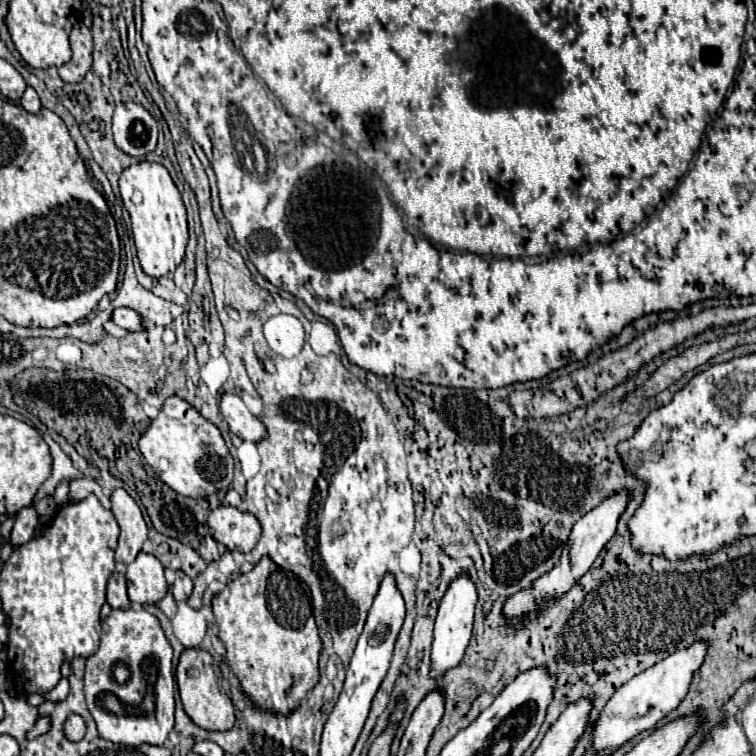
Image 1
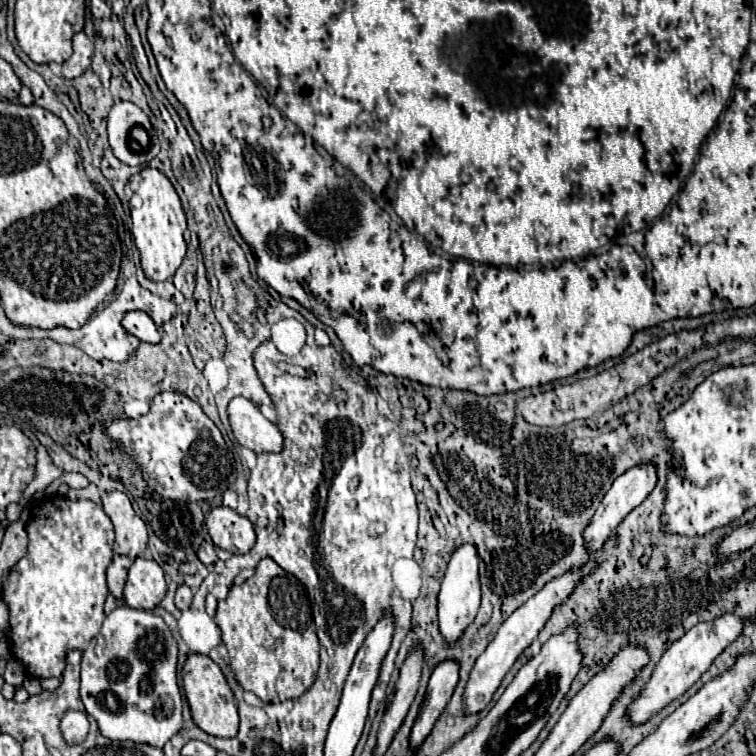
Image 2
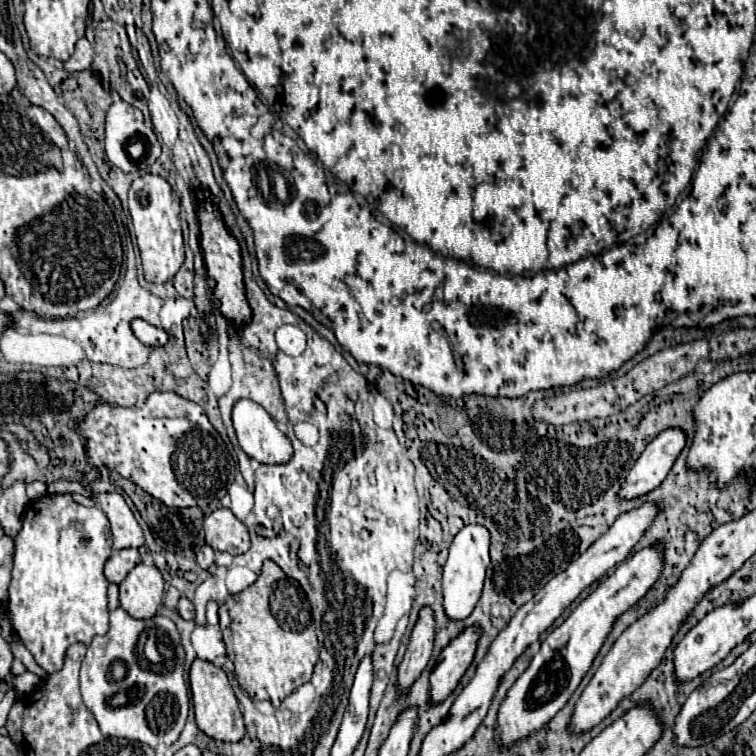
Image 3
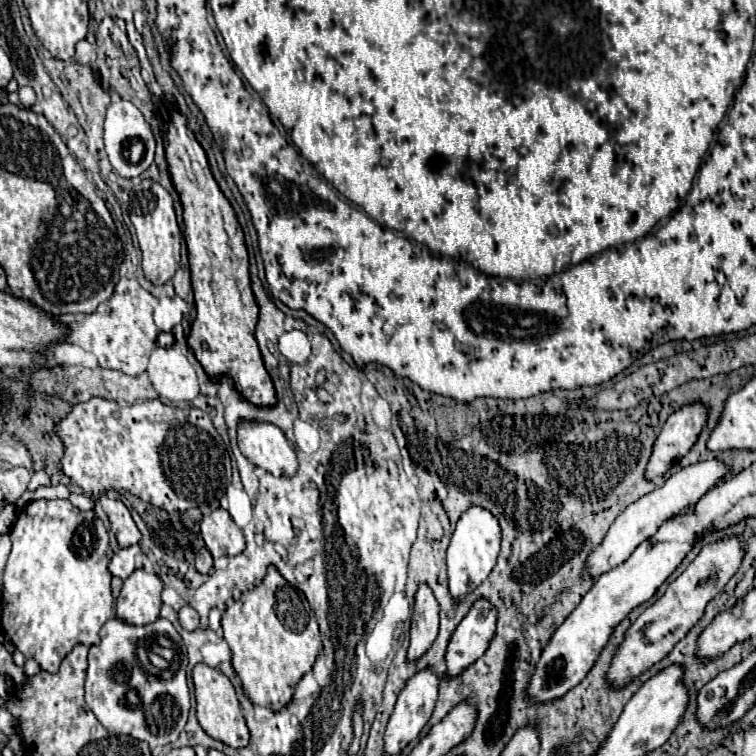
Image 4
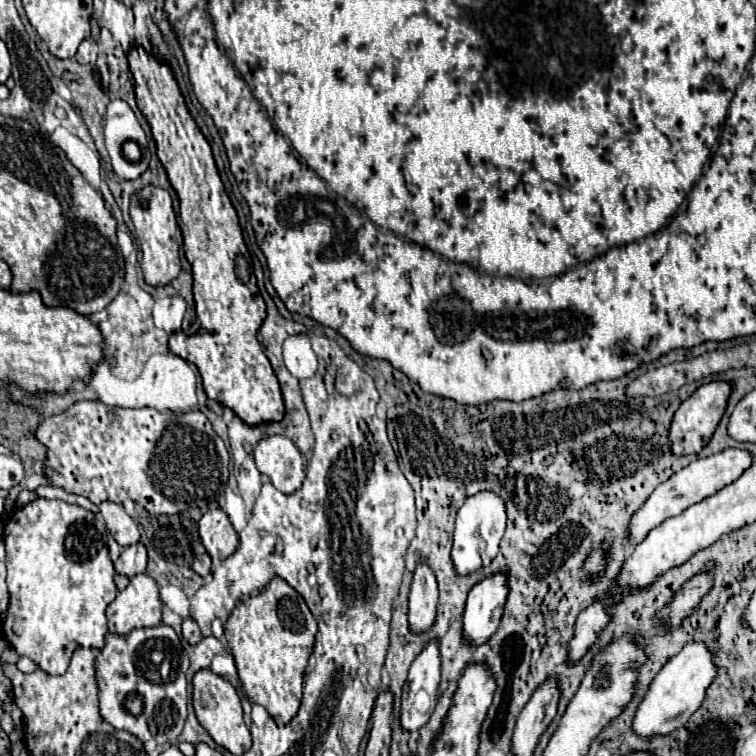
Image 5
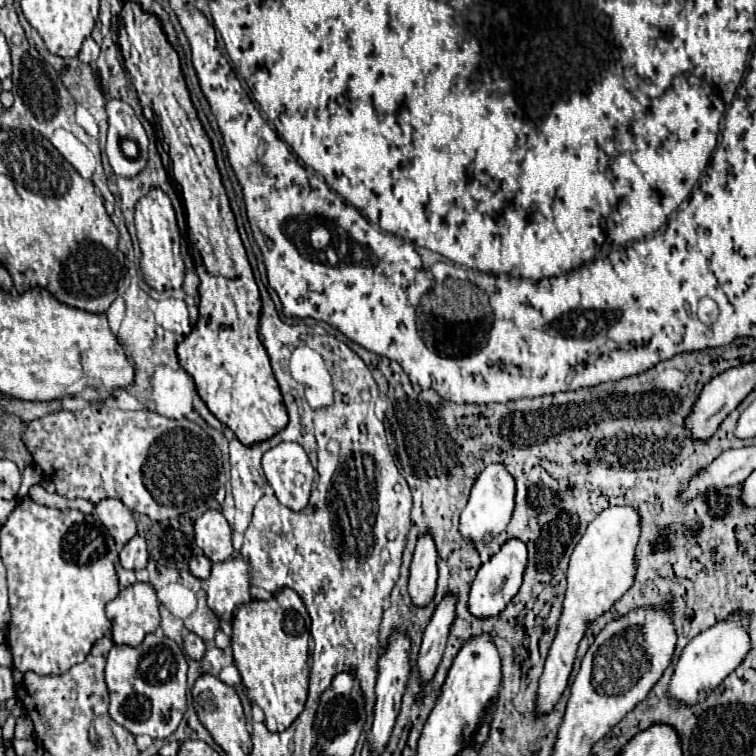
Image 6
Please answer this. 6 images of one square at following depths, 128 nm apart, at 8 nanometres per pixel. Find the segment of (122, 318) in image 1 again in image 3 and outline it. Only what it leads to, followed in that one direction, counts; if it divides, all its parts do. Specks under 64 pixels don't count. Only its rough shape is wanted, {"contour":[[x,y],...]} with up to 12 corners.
{"contour":[[134,320],[132,330],[140,342],[152,348],[169,339],[162,328]]}

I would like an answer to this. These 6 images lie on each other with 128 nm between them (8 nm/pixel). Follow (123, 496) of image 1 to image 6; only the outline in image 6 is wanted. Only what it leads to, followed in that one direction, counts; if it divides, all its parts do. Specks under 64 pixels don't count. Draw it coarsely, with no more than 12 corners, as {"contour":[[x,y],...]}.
{"contour":[[118,498],[100,500],[96,516],[118,546],[136,534],[134,516]]}

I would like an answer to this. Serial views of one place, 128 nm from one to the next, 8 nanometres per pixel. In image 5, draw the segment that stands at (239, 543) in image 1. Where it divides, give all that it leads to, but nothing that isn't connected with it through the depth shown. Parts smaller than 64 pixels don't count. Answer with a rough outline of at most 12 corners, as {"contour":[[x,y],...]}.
{"contour":[[208,510],[200,518],[200,542],[210,558],[226,560],[238,534],[226,512]]}

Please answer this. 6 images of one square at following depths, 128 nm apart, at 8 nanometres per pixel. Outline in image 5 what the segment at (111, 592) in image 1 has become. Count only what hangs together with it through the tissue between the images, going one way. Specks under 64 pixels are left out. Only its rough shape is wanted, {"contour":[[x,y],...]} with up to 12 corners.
{"contour":[[144,544],[126,546],[114,566],[128,578],[146,572]]}

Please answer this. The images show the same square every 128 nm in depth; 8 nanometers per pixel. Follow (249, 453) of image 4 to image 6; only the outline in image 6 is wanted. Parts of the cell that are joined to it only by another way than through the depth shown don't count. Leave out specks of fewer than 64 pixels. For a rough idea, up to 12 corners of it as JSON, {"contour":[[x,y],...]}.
{"contour":[[300,444],[262,456],[280,504],[308,506],[316,470]]}

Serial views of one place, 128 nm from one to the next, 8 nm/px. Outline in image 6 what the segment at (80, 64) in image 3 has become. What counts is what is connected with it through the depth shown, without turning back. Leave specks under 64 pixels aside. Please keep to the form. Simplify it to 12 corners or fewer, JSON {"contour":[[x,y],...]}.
{"contour":[[88,36],[78,58],[94,66],[100,46]]}

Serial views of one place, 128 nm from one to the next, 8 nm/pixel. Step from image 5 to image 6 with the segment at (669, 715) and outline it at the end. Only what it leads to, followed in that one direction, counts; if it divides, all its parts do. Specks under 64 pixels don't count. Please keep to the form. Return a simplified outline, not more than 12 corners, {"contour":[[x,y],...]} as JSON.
{"contour":[[736,610],[684,648],[672,698],[698,704],[752,648]]}

